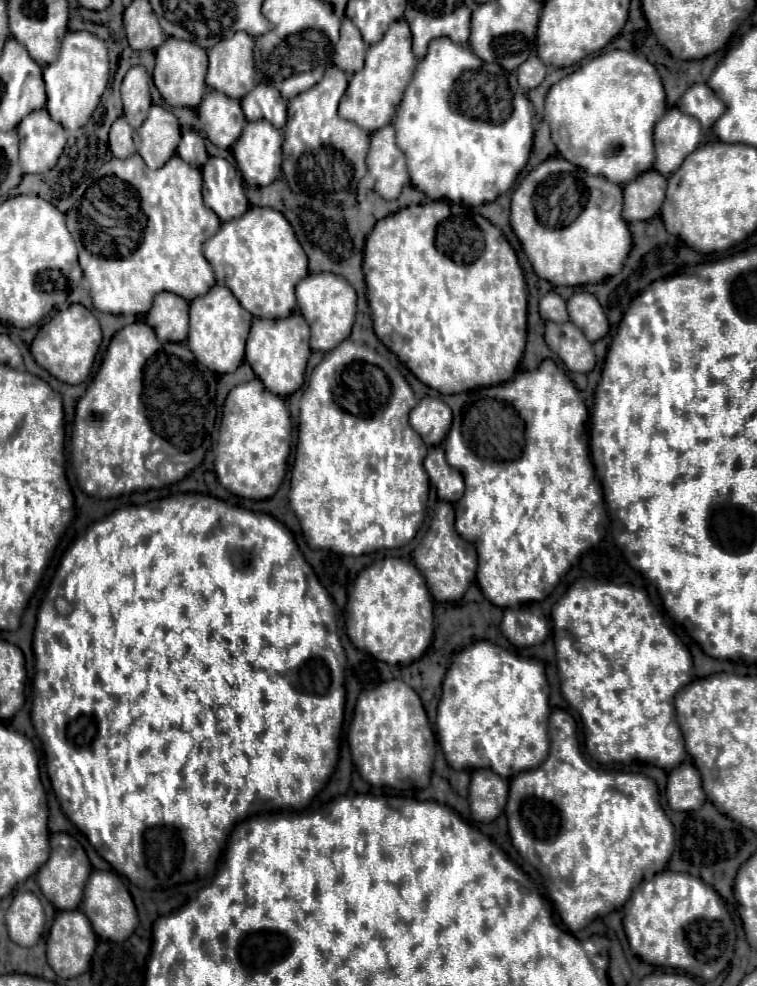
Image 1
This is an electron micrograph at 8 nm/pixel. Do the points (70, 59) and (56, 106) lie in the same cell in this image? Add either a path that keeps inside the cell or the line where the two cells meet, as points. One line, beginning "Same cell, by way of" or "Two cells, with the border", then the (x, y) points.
Same cell, by way of (58, 81)

